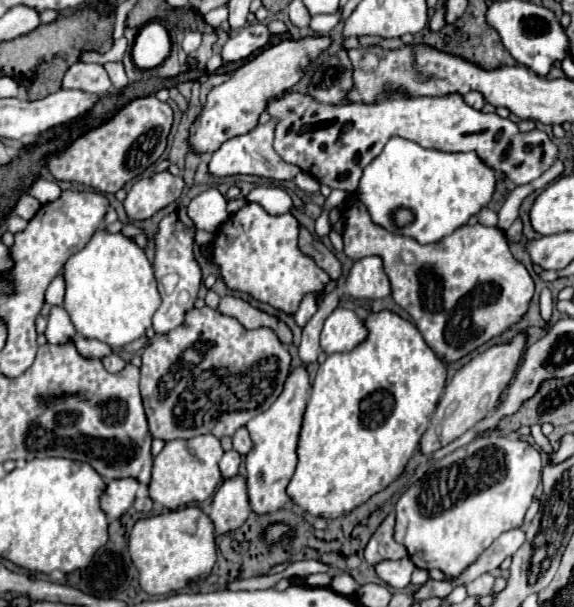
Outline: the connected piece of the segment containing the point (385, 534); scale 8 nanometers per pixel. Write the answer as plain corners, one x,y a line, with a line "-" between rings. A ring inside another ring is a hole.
391,512
381,526
377,528
377,532
371,536
367,548
365,548
365,560
369,564
379,564
383,560
399,560
403,556
407,556
407,548
401,546
399,542
395,542
393,538
393,526
395,526
395,514

